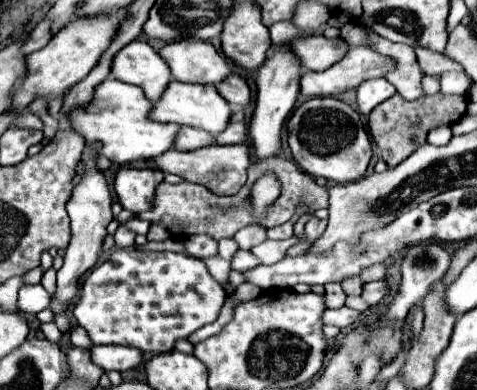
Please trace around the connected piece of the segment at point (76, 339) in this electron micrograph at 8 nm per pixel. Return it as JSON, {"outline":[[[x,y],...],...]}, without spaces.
{"outline":[[[75,327],[75,329],[71,329],[69,339],[71,339],[71,343],[77,345],[77,347],[93,347],[93,341],[89,339],[89,335],[87,335],[87,331],[85,331],[83,327]]]}

